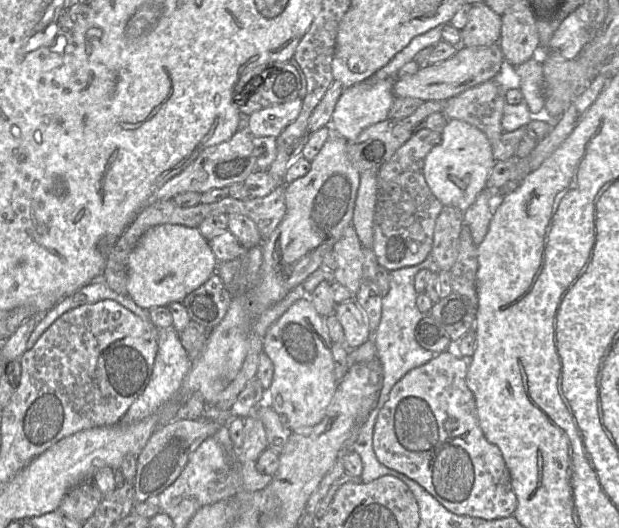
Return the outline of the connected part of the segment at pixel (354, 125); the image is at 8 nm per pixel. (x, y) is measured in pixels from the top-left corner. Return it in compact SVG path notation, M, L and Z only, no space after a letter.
M397 77L384 80L365 80L349 88L345 88L334 108L331 127L347 141L355 140L367 127L388 119L394 101L393 85Z

